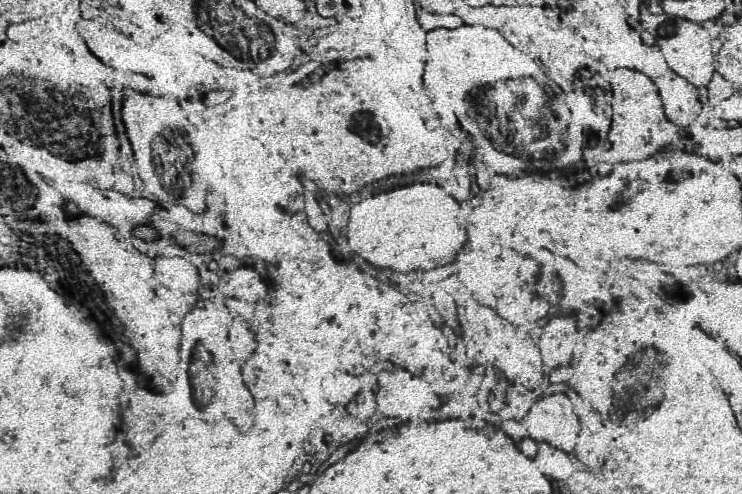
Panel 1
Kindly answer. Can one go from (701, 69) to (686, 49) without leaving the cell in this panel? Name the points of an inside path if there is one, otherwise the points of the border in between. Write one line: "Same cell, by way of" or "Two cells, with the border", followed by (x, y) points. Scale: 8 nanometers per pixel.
Same cell, by way of (693, 60)

